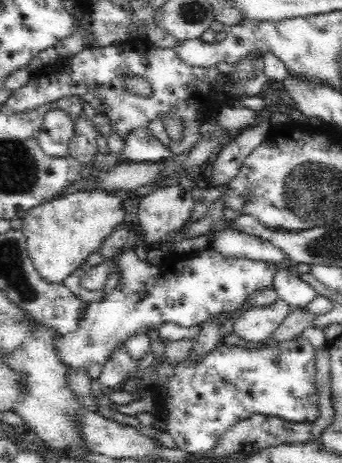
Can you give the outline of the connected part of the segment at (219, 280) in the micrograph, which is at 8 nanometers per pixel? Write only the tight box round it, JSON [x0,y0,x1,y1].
[55,248,274,379]

